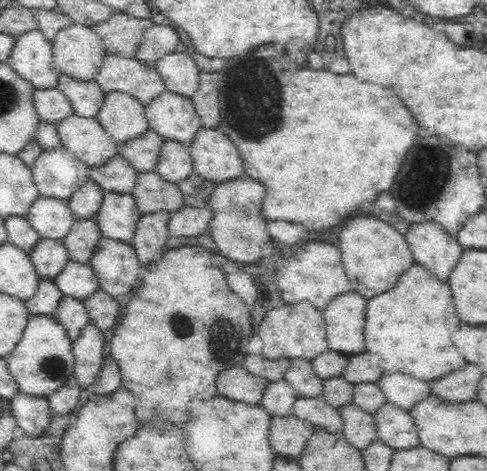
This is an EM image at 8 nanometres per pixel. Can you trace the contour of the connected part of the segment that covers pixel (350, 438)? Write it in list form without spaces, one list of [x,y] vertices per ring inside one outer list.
[[[350,403],[336,407],[342,417],[341,436],[356,449],[364,449],[377,437],[371,414]]]

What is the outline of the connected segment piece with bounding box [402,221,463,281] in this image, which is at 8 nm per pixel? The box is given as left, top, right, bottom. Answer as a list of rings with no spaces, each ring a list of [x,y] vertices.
[[[433,221],[407,224],[402,232],[414,262],[423,264],[444,281],[463,251],[455,235],[446,233]]]

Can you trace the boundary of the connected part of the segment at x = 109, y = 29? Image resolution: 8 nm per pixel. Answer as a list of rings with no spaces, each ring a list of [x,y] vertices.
[[[114,10],[110,19],[96,24],[91,29],[102,39],[107,52],[132,58],[146,29],[153,26],[150,19],[135,18]]]

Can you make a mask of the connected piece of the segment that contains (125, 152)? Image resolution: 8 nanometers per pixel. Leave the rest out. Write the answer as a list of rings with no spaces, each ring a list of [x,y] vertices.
[[[150,129],[141,137],[115,143],[115,154],[136,173],[154,171],[158,148],[162,141],[163,138],[155,135]]]

